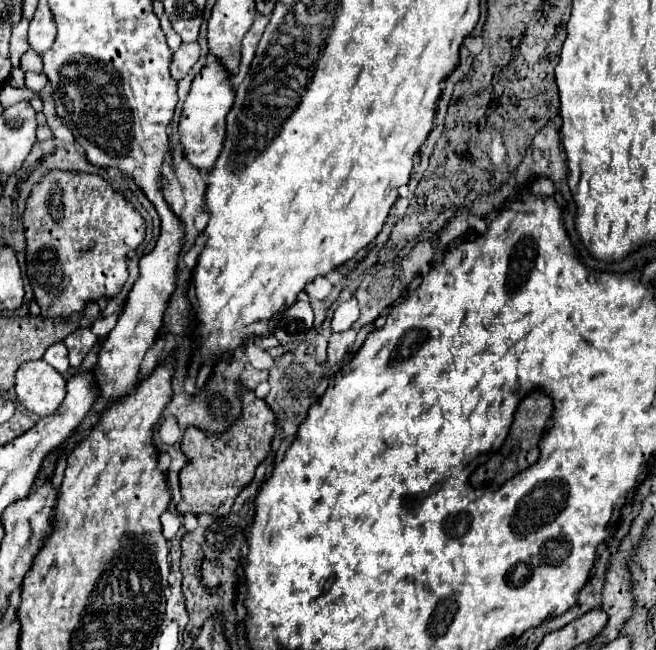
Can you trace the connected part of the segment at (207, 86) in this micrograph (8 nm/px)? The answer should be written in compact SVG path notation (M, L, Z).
M208 62L192 80L190 92L182 106L182 116L178 122L180 144L184 150L184 158L198 170L210 170L222 150L222 140L226 134L226 114L234 104L234 90L228 78L230 76L226 76L226 72L218 68L218 64Z

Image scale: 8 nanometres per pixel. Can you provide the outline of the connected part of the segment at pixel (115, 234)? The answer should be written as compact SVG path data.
M48 170L40 182L34 184L26 200L26 210L22 212L22 224L26 236L26 274L44 316L70 316L80 312L90 300L116 296L128 278L128 252L136 250L146 238L144 218L108 180L98 174L68 170Z

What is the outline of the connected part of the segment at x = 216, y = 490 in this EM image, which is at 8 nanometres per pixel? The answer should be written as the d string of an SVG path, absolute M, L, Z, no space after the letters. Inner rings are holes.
M242 390L242 414L240 418L222 434L206 438L198 430L186 430L182 440L182 450L190 452L192 462L182 468L180 472L180 492L182 500L176 506L182 514L194 512L194 514L216 514L226 516L234 504L234 498L250 480L254 478L256 466L268 456L270 442L276 432L276 416L270 410L270 406L256 398L254 392Z

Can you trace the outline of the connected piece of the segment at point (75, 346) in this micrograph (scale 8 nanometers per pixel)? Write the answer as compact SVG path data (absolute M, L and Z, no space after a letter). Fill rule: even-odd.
M78 328L72 334L68 334L64 338L64 344L68 348L70 366L78 366L84 360L84 356L94 348L96 342L98 342L98 338L90 332L90 328Z

